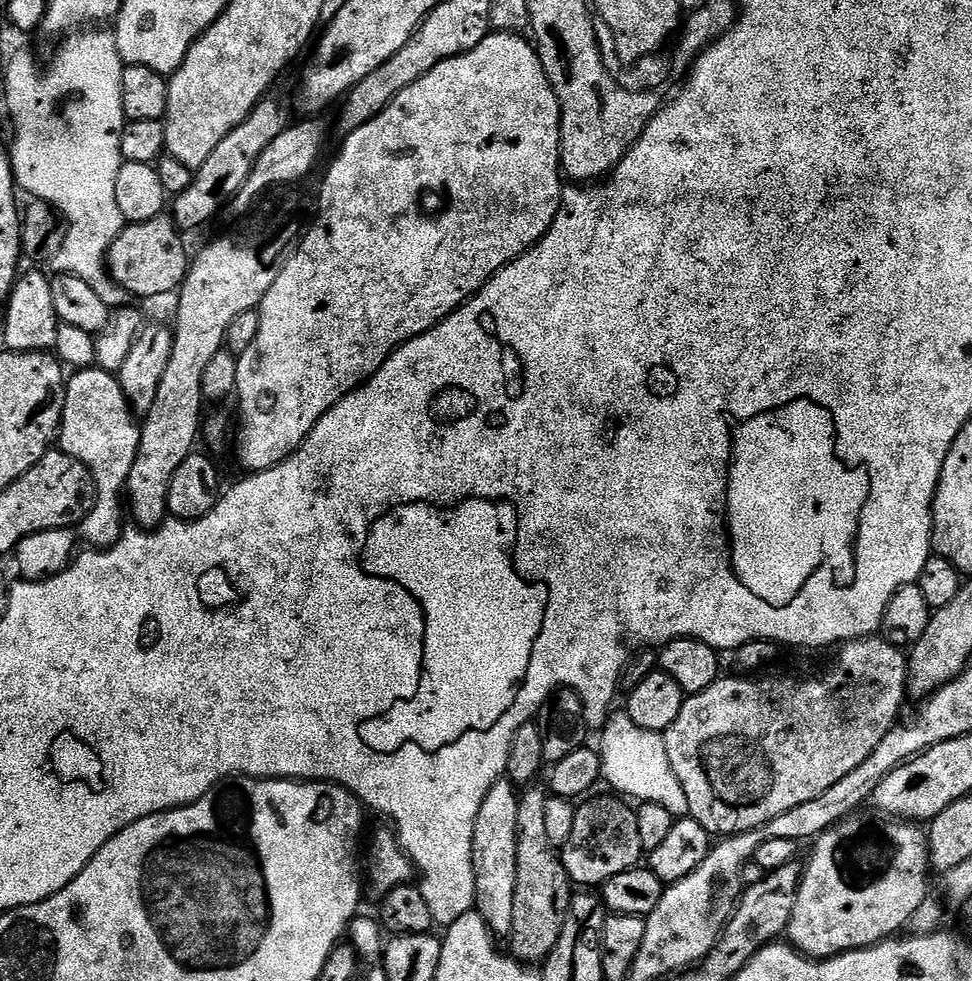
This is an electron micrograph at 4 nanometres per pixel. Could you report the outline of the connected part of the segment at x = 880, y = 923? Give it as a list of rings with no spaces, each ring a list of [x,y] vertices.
[[[857,810],[845,820],[839,820],[833,828],[828,828],[816,837],[811,848],[812,857],[809,858],[808,865],[805,863],[802,868],[800,889],[796,895],[794,914],[788,923],[786,936],[791,947],[813,960],[829,960],[832,956],[840,956],[844,952],[856,952],[860,948],[871,948],[873,944],[881,944],[884,940],[895,937],[899,933],[896,932],[899,928],[906,928],[909,925],[914,910],[918,910],[918,906],[922,906],[922,902],[928,897],[930,891],[930,880],[928,884],[928,872],[930,873],[928,833],[919,823],[893,818],[887,814],[877,814],[872,810]]]

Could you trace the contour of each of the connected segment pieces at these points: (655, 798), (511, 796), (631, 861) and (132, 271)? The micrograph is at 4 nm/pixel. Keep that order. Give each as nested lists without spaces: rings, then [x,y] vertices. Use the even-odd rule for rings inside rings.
[[[620,712],[607,722],[600,746],[598,745],[598,752],[602,760],[603,779],[605,781],[608,779],[617,788],[613,789],[621,797],[631,798],[636,802],[666,806],[666,810],[670,810],[670,814],[677,818],[689,815],[686,790],[682,790],[682,782],[678,782],[678,778],[670,766],[670,758],[666,754],[666,746],[661,733],[648,733],[646,730],[642,730],[640,726],[634,725],[626,712]],[[624,736],[632,736],[632,740],[636,744],[644,744],[647,740],[656,744],[656,749],[652,752],[652,764],[624,764]]]
[[[507,778],[497,780],[494,786],[490,786],[490,794],[486,794],[486,798],[482,802],[482,810],[478,810],[478,818],[474,822],[474,846],[472,853],[474,854],[474,878],[476,879],[476,907],[477,912],[486,922],[488,928],[491,930],[493,936],[497,938],[508,938],[512,935],[512,927],[514,926],[514,886],[518,882],[518,806],[520,805],[520,798],[518,795],[517,785],[513,784]]]
[[[611,795],[585,799],[585,804],[581,803],[576,809],[570,838],[562,846],[566,874],[573,885],[602,886],[614,878],[614,874],[622,874],[622,870],[637,867],[645,855],[642,838],[638,834],[636,808],[627,799]]]
[[[161,214],[150,218],[150,222],[138,222],[128,224],[118,234],[118,238],[112,243],[108,251],[107,266],[112,274],[113,280],[120,285],[125,293],[133,292],[136,296],[164,296],[167,292],[175,293],[180,285],[184,283],[184,278],[188,274],[190,267],[190,252],[184,249],[185,237],[176,226],[171,215]]]

